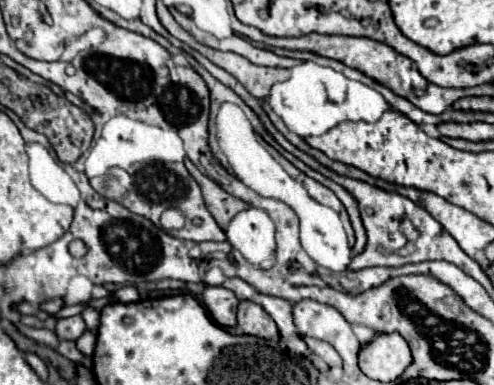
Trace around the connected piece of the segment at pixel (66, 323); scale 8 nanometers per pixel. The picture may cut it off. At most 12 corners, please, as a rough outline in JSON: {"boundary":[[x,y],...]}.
{"boundary":[[82,316],[56,322],[60,340],[76,342],[84,332]]}

